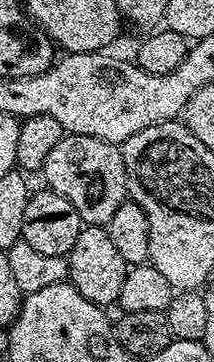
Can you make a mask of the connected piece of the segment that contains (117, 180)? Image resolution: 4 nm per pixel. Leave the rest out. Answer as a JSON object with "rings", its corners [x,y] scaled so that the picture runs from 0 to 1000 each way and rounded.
{"rings":[[[299,370],[285,392],[248,403],[229,436],[210,436],[196,486],[220,506],[206,511],[234,528],[341,558],[341,580],[379,591],[393,622],[407,624],[495,624],[509,602],[528,602],[528,588],[547,583],[547,569],[598,550],[575,412],[561,401],[514,398],[472,381],[397,370]]]}

